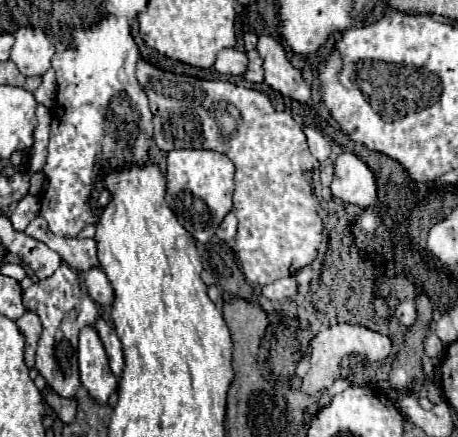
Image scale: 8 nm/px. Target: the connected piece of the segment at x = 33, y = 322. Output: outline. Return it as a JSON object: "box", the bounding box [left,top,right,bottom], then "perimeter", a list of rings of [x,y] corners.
{"box":[16,315,42,369],"perimeter":[[[22,315],[18,321],[16,321],[20,333],[24,335],[26,339],[26,345],[24,345],[24,363],[28,369],[34,367],[34,353],[36,353],[36,341],[42,333],[42,325],[40,325],[40,319],[36,315]]]}

